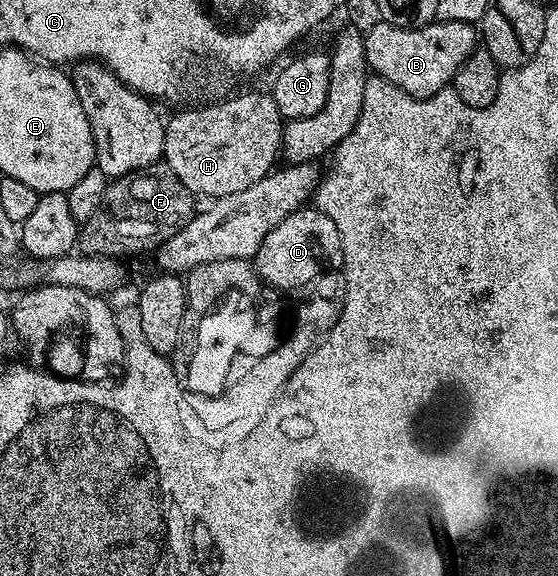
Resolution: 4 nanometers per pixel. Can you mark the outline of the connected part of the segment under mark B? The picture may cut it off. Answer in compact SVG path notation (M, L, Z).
M441 20L421 28L396 28L384 22L364 33L365 62L376 75L402 88L408 96L435 96L450 87L453 75L478 47L479 32L467 22Z

